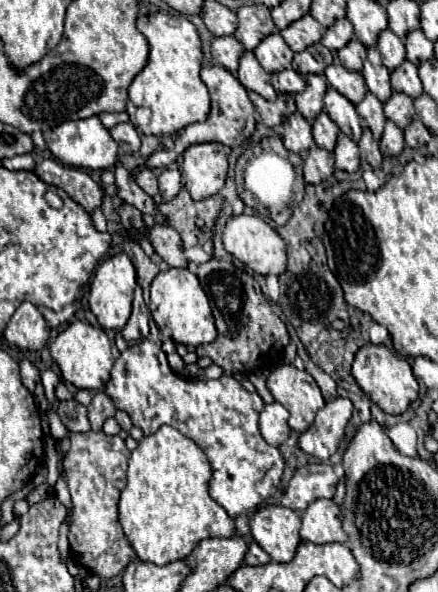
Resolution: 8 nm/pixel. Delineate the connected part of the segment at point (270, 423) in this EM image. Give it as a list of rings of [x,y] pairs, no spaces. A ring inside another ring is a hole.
[[[271,403],[261,409],[259,431],[269,445],[279,447],[289,437],[291,429],[287,425],[287,419],[289,419],[289,411],[281,403]]]

